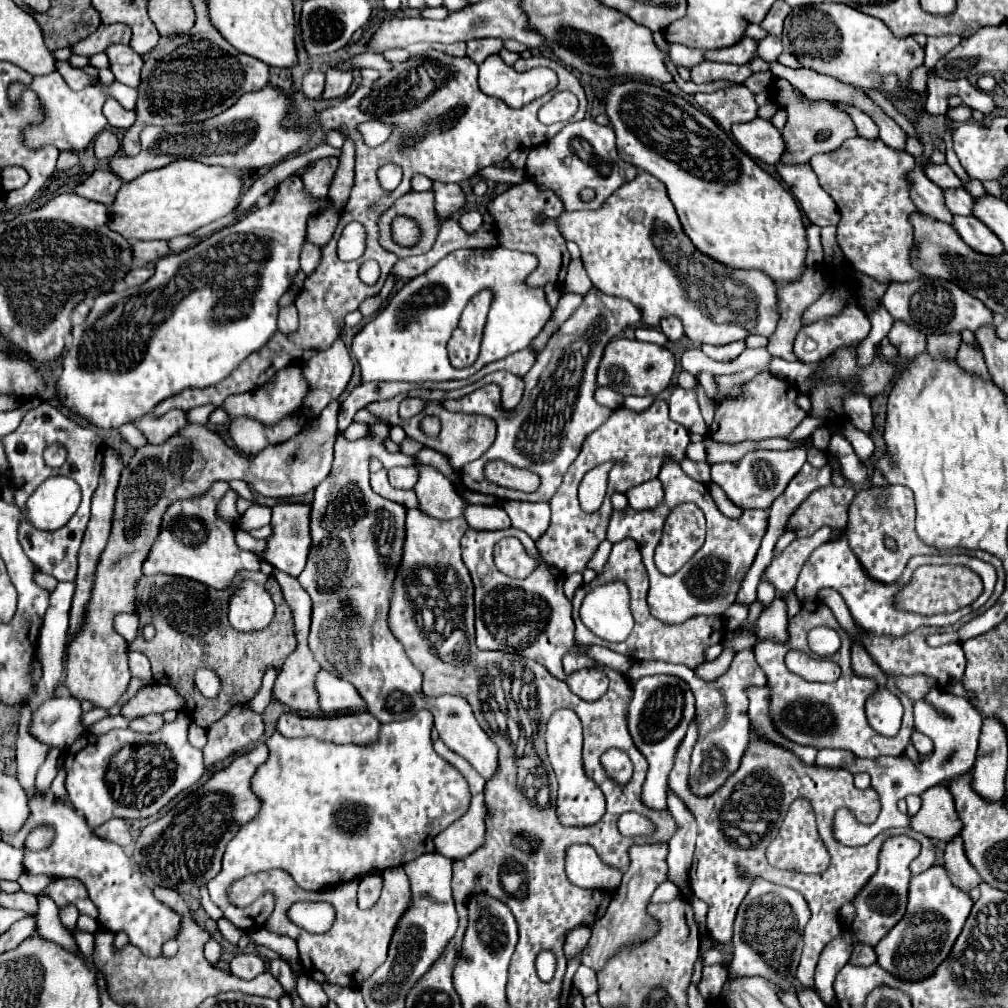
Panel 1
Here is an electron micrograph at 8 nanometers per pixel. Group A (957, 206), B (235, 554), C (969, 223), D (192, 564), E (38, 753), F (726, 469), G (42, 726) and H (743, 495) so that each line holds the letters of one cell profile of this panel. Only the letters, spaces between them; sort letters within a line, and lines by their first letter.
A
B D
C
E
F H
G

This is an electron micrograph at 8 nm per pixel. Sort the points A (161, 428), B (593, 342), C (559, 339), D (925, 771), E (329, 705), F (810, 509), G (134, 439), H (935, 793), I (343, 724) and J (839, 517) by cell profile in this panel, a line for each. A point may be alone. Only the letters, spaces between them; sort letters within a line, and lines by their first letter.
A
B C
D
E
F J
G
H
I

